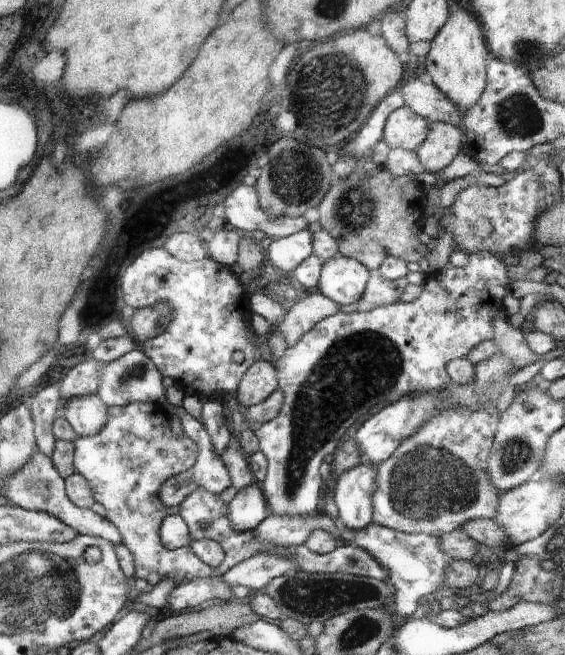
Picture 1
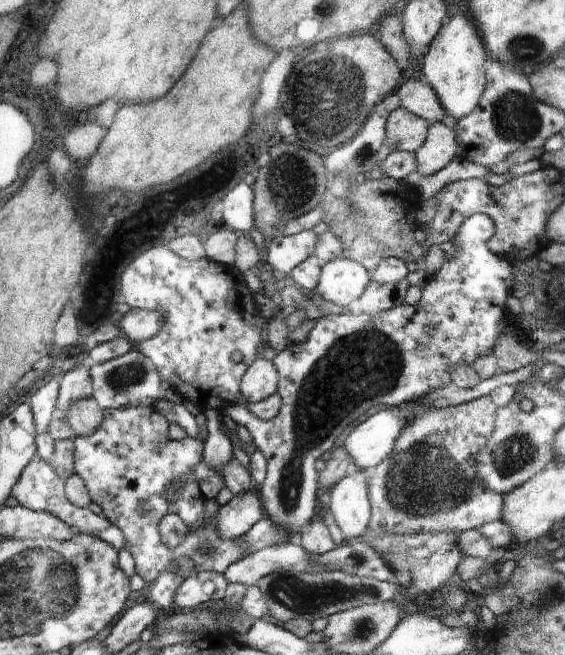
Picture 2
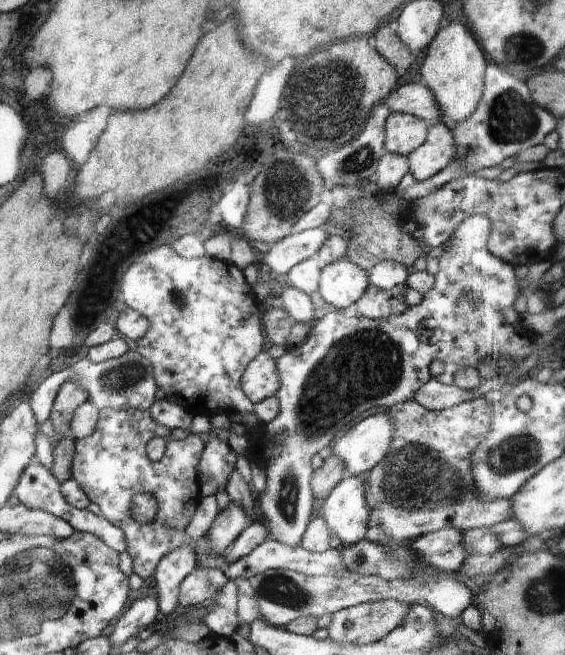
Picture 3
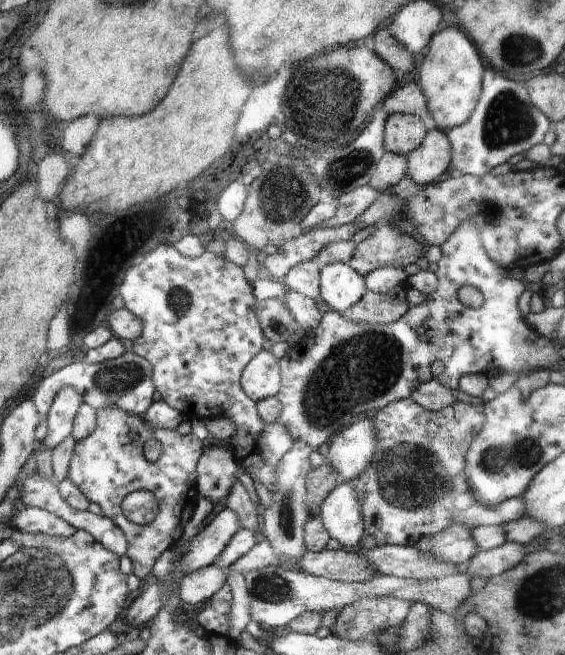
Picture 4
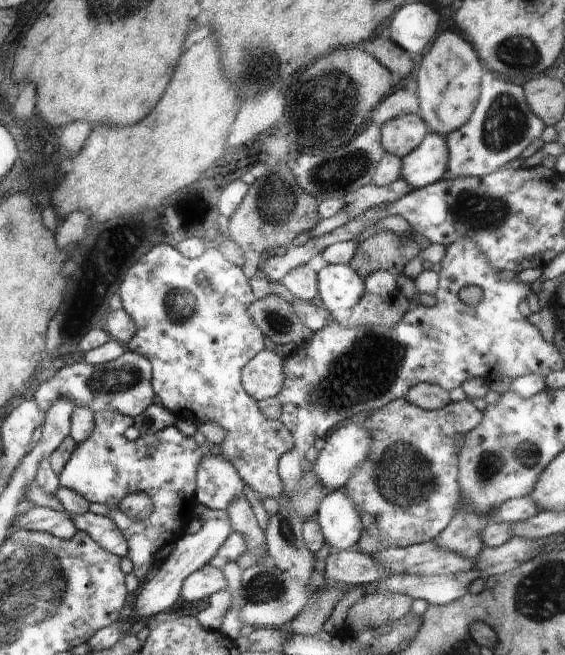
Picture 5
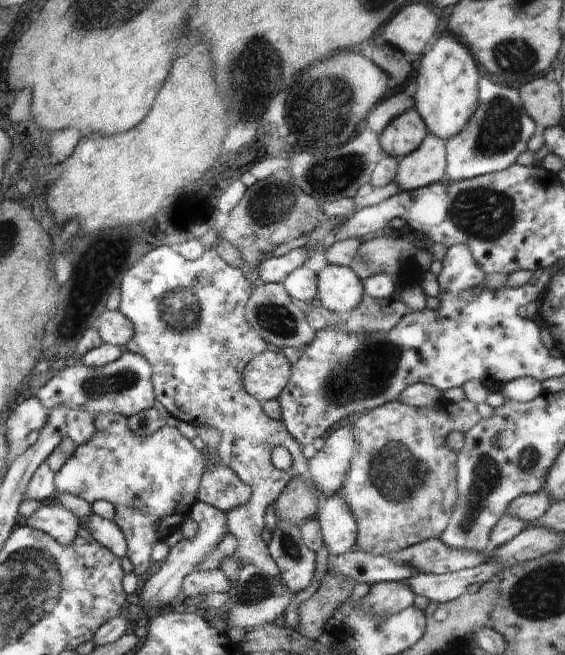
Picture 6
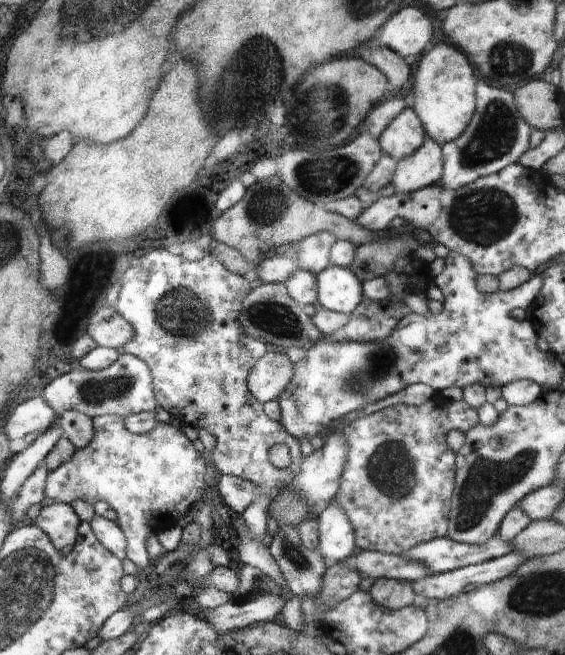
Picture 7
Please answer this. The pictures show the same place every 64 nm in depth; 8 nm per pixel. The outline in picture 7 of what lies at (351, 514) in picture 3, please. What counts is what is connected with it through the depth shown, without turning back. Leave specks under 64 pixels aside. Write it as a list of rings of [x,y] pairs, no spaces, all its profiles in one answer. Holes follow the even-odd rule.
[[[333,502],[317,513],[319,524],[318,552],[328,565],[342,563],[353,555],[356,544],[356,529],[353,522]]]

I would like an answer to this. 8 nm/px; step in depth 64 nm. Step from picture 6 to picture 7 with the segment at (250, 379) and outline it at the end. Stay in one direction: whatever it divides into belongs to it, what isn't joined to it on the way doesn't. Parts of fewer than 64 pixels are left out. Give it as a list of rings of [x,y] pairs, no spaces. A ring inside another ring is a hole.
[[[281,350],[266,352],[262,360],[258,360],[258,368],[250,372],[250,393],[266,402],[279,399],[293,380],[294,364],[290,358]]]

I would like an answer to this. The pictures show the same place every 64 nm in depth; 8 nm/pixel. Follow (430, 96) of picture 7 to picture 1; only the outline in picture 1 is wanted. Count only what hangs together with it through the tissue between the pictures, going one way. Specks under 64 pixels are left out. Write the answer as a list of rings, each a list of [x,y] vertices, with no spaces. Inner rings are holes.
[[[466,8],[454,11],[437,38],[430,43],[425,60],[426,70],[432,76],[432,82],[438,90],[457,106],[461,114],[476,104],[481,98],[482,90],[488,86],[486,58],[488,58],[488,48],[484,42],[482,26],[476,14],[472,14]]]

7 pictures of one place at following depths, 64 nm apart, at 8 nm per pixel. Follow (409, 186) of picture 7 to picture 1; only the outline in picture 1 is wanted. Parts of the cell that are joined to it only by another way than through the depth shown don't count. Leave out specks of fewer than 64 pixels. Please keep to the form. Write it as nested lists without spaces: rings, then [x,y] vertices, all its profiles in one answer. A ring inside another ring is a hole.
[[[433,122],[429,138],[416,150],[426,175],[445,169],[463,151],[463,141],[463,133],[457,125]]]

